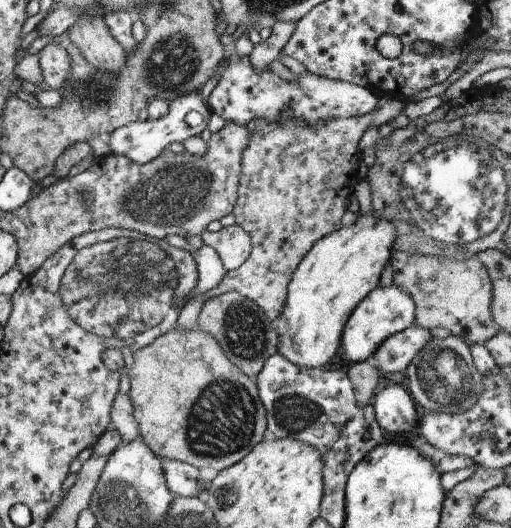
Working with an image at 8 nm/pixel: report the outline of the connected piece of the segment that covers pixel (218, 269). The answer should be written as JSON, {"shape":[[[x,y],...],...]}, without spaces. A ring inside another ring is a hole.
{"shape":[[[202,245],[201,248],[193,250],[194,260],[197,262],[198,280],[194,290],[186,296],[186,302],[198,294],[214,290],[226,276],[226,270],[218,252],[212,246]]]}

